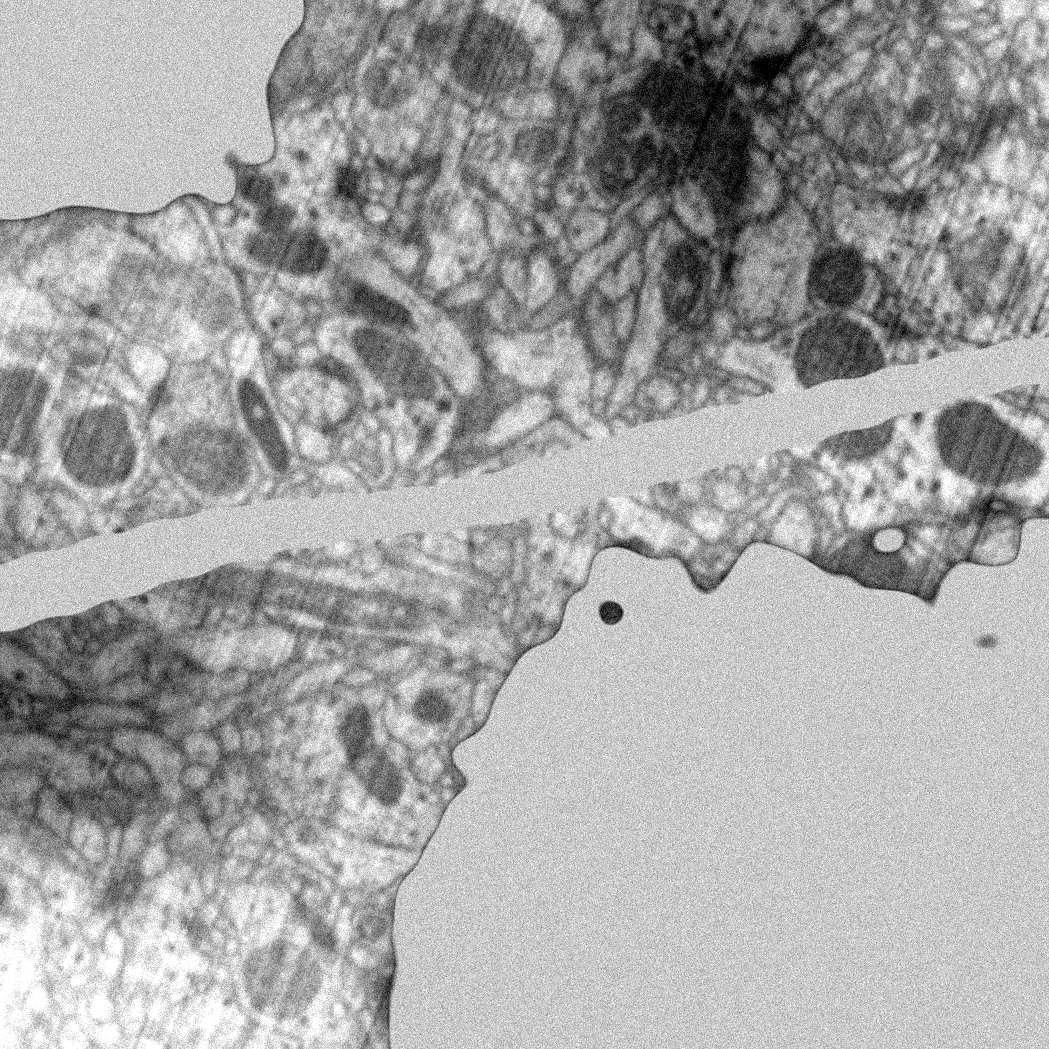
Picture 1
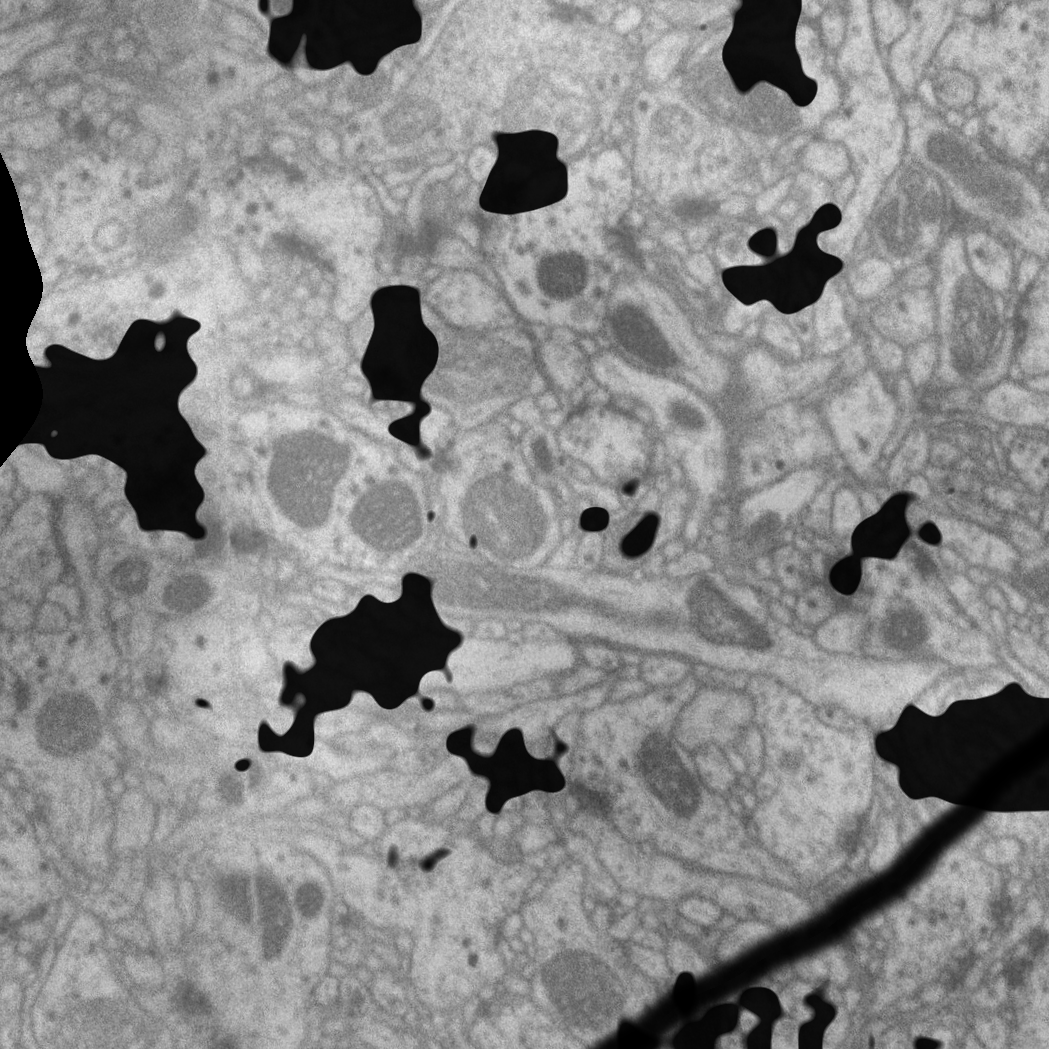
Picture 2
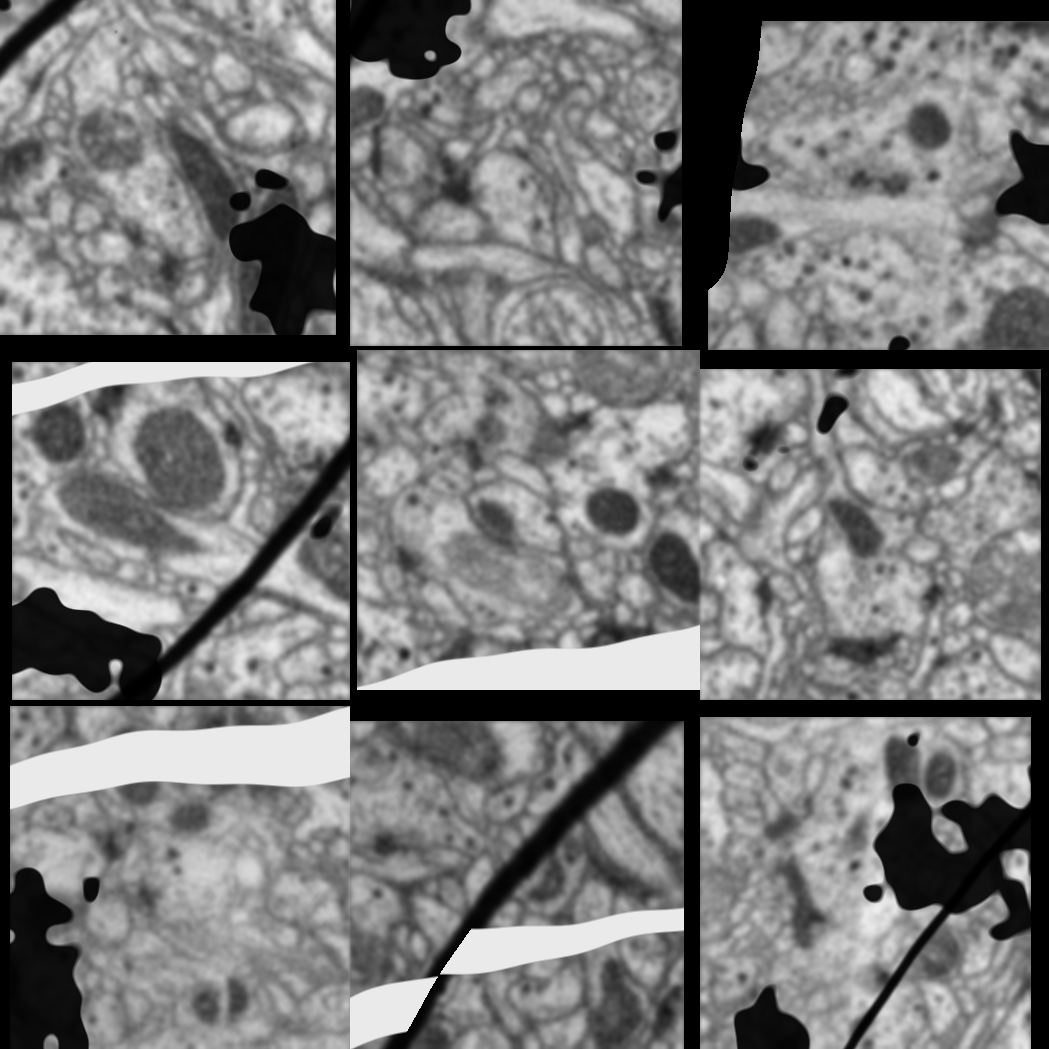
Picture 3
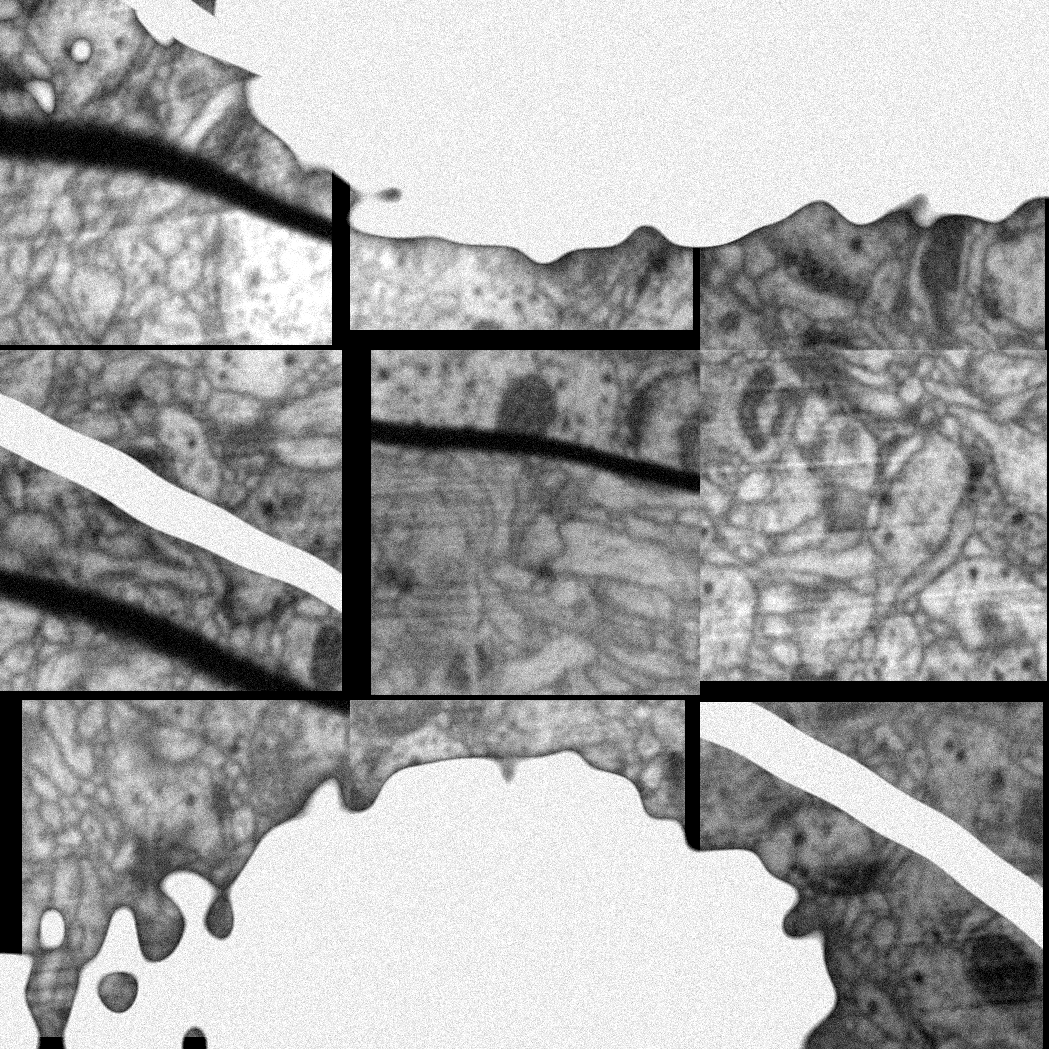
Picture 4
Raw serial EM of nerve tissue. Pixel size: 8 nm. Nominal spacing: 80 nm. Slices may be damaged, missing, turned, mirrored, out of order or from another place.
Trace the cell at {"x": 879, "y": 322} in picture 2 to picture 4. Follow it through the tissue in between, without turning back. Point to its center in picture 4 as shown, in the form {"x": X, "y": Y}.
{"x": 852, "y": 454}

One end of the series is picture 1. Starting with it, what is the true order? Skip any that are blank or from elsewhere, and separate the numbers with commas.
1, 2, 3, 4

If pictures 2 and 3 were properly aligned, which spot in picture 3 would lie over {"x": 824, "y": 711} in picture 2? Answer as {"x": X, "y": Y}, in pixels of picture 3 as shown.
{"x": 399, "y": 306}

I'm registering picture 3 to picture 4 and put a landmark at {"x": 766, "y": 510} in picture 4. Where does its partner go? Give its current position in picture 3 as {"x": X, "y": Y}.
{"x": 546, "y": 987}

